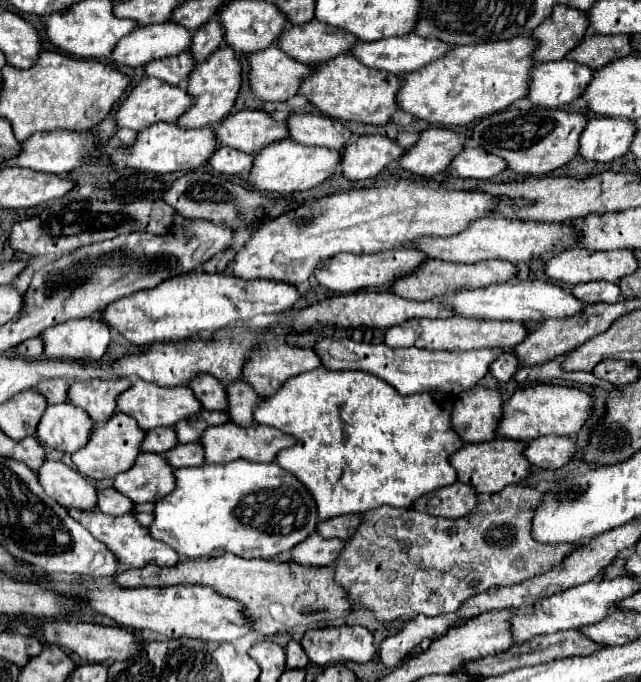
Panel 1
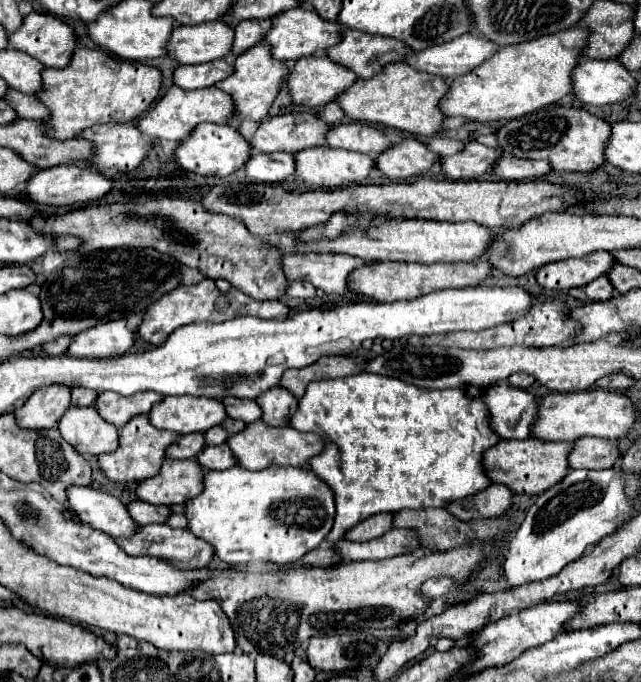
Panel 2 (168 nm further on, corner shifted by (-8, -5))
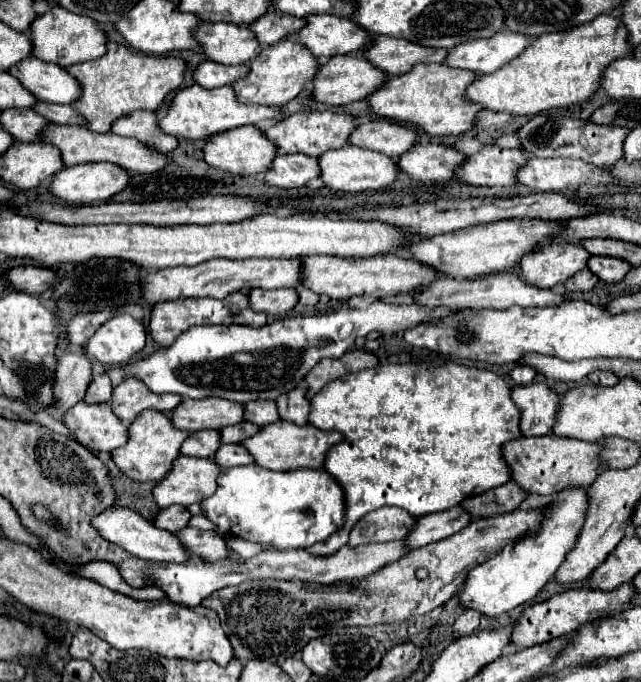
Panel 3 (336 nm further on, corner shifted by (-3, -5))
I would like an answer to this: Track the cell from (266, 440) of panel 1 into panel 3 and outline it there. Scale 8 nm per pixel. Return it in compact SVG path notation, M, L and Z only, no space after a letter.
M275 421L271 425L261 427L253 437L247 437L241 441L241 445L251 451L251 457L255 459L255 465L265 467L265 469L275 469L275 471L289 471L289 469L301 469L301 467L311 467L319 469L323 465L325 453L331 445L339 443L343 439L341 433L335 431L321 431L309 425L293 425L293 423L283 423Z

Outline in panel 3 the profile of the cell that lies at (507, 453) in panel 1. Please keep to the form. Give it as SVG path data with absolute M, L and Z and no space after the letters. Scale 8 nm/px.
M553 433L543 437L521 437L503 445L503 459L511 469L511 479L527 493L551 495L569 485L591 485L597 477L601 443L587 443Z

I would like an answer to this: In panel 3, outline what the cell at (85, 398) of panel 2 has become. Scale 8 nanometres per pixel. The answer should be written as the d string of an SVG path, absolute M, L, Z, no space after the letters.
M105 373L93 375L83 401L85 403L105 403L109 399L111 399L111 381L109 381L109 377Z

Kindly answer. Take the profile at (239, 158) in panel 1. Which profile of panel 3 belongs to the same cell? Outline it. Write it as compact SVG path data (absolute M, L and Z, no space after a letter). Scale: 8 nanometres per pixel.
M279 153L275 155L269 171L265 173L265 183L283 189L303 187L309 179L319 177L319 165L315 169L315 161L315 157L303 153Z

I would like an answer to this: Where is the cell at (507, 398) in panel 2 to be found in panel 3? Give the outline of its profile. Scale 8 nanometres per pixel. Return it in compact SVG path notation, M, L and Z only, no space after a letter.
M545 383L511 387L511 399L519 407L519 429L523 437L547 435L553 427L553 419L559 405L559 395Z

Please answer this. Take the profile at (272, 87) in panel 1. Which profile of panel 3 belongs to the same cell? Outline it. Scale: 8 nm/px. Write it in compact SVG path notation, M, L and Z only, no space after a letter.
M337 55L331 57L327 63L321 63L319 71L313 75L311 83L313 83L313 99L325 105L347 105L353 101L361 101L367 95L371 95L371 91L375 91L377 87L383 85L383 81L387 79L387 75L383 75L383 71L379 73L375 67L371 67L371 63L367 63L367 59L363 59L361 55Z

